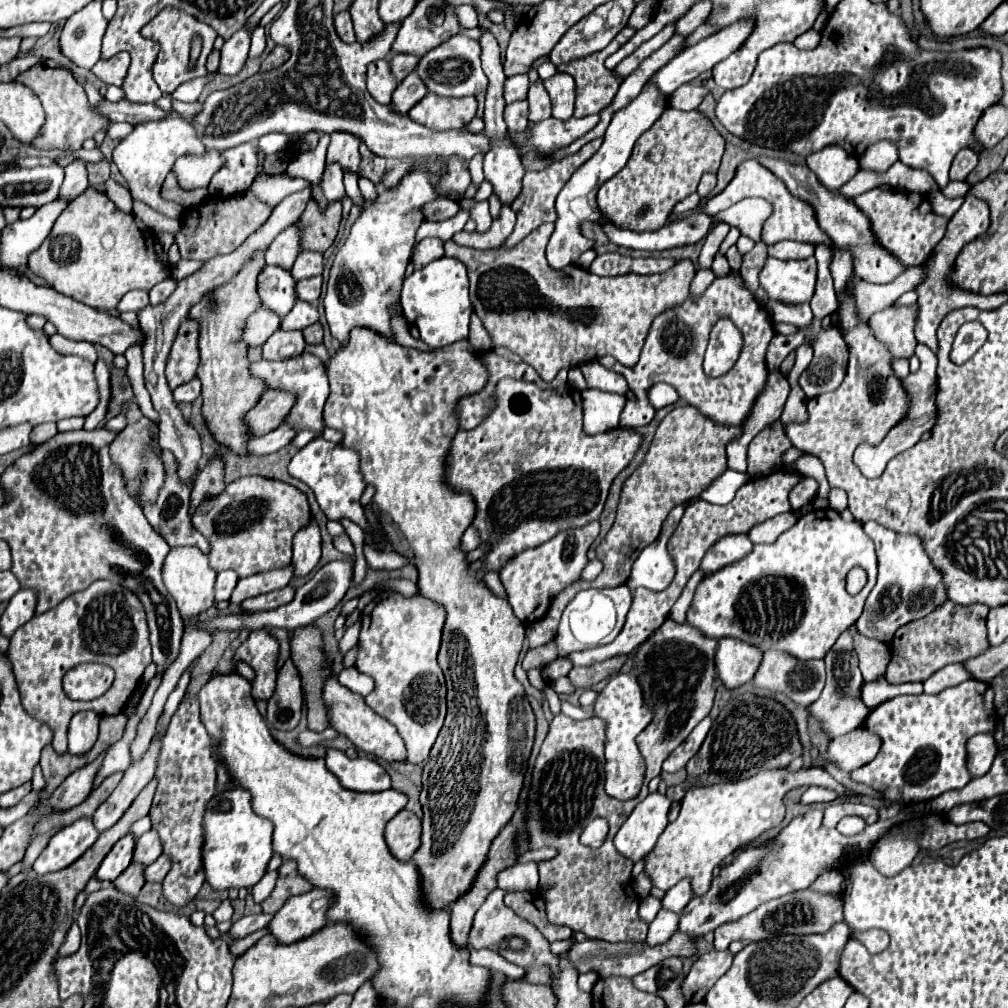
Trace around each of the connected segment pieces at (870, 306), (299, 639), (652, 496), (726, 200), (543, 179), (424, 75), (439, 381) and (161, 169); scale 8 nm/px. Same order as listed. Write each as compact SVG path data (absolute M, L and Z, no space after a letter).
M910 268L910 272L898 276L898 282L892 284L872 284L860 278L854 278L852 298L856 302L856 314L860 320L868 320L878 310L884 310L896 302L904 292L912 290L912 284L922 282L922 270Z
M304 626L294 630L292 638L292 660L302 676L302 686L308 692L308 728L314 732L322 732L328 724L324 716L324 704L320 704L320 680L332 674L328 670L330 660L320 650L322 634L314 626Z
M694 406L674 408L660 422L644 464L624 482L616 520L614 520L610 532L604 536L604 540L596 546L596 556L598 556L598 560L602 560L604 570L592 582L578 580L578 582L570 584L568 588L564 588L554 598L548 614L542 620L536 620L526 626L528 644L534 648L534 646L542 646L554 638L562 610L580 590L614 588L614 586L624 584L630 576L632 562L640 556L640 552L648 544L652 544L658 538L658 534L662 530L662 522L666 520L670 510L694 496L700 496L712 484L712 480L716 480L720 474L724 474L728 470L726 444L732 440L738 440L740 436L742 436L742 428L714 424L712 420L702 416Z
M756 158L740 162L738 168L736 168L734 178L728 182L728 186L720 194L708 198L696 210L690 210L690 212L684 212L684 214L670 214L668 222L676 222L680 218L688 218L690 214L710 214L710 216L714 216L720 210L726 210L726 208L730 208L732 204L736 204L736 202L740 202L744 198L764 198L764 200L768 200L772 204L772 214L766 218L766 222L762 226L762 242L766 245L772 245L774 242L780 242L780 240L800 240L800 242L810 242L810 244L830 242L832 244L832 240L818 228L818 222L816 222L812 206L808 206L806 202L794 198L788 192L786 184L778 176L774 176L766 166L762 166Z
M592 140L586 146L582 146L576 154L566 156L564 160L560 160L560 164L552 164L552 168L544 170L544 172L526 172L524 180L522 180L522 190L518 194L518 198L512 202L512 210L518 216L518 222L514 226L514 232L508 236L508 240L504 240L502 248L514 248L520 240L524 240L534 228L538 228L540 224L548 222L548 220L556 220L556 212L554 212L554 200L558 196L558 192L562 190L562 186L568 182L568 178L574 174L574 170L578 170L598 148L600 148L602 140Z
M452 36L450 40L442 42L440 46L432 48L428 54L424 54L416 66L416 74L426 84L428 92L434 92L438 96L476 96L480 92L486 92L488 78L480 66L480 46L478 40L470 40L466 36Z
M352 328L350 340L330 356L326 372L332 390L324 406L326 426L344 432L342 446L358 452L362 478L376 488L372 498L376 508L400 526L414 548L420 594L446 610L438 664L446 678L448 714L422 772L422 844L414 854L414 862L420 868L424 892L428 892L432 908L450 908L450 902L470 888L480 862L484 862L488 854L490 842L516 810L536 728L532 708L524 698L524 688L514 678L514 666L524 642L524 624L514 616L506 600L496 598L486 584L480 584L480 580L468 572L468 562L458 544L462 532L476 514L474 500L468 494L452 492L444 484L446 452L458 432L454 416L456 400L478 392L486 384L488 374L476 348L472 348L468 340L422 352L418 348L400 346L372 328Z
M158 120L158 122L144 122L140 126L136 126L136 130L132 134L128 134L112 152L112 160L118 166L118 170L122 172L122 176L128 182L130 194L136 200L142 200L144 204L148 204L150 208L154 208L156 212L168 216L168 218L176 218L180 220L180 216L184 214L184 208L176 202L166 202L160 196L160 184L164 182L166 174L172 170L172 164L176 162L176 158L185 154L194 154L202 156L205 148L198 138L194 128L190 126L190 122L180 120L180 122L172 122L172 120Z

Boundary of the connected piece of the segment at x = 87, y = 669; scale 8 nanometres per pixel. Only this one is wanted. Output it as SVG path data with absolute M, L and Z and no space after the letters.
M80 664L64 676L64 692L70 698L94 700L112 686L112 680L112 668L102 664Z

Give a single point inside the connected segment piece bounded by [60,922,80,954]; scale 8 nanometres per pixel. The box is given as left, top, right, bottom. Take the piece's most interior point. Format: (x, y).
(73, 939)

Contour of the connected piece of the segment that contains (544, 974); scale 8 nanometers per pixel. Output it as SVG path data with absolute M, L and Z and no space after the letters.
M500 888L492 890L492 894L480 906L480 910L478 910L476 918L474 918L474 928L470 930L470 942L478 942L478 944L470 944L470 948L490 948L490 950L496 950L506 960L510 960L512 964L516 964L516 966L526 970L524 980L528 980L532 984L546 984L546 986L550 986L552 972L558 972L560 954L550 952L550 942L538 932L538 928L534 928L534 924L528 924L526 920L516 916L502 902L502 896L504 896L502 892L506 893L505 890Z

